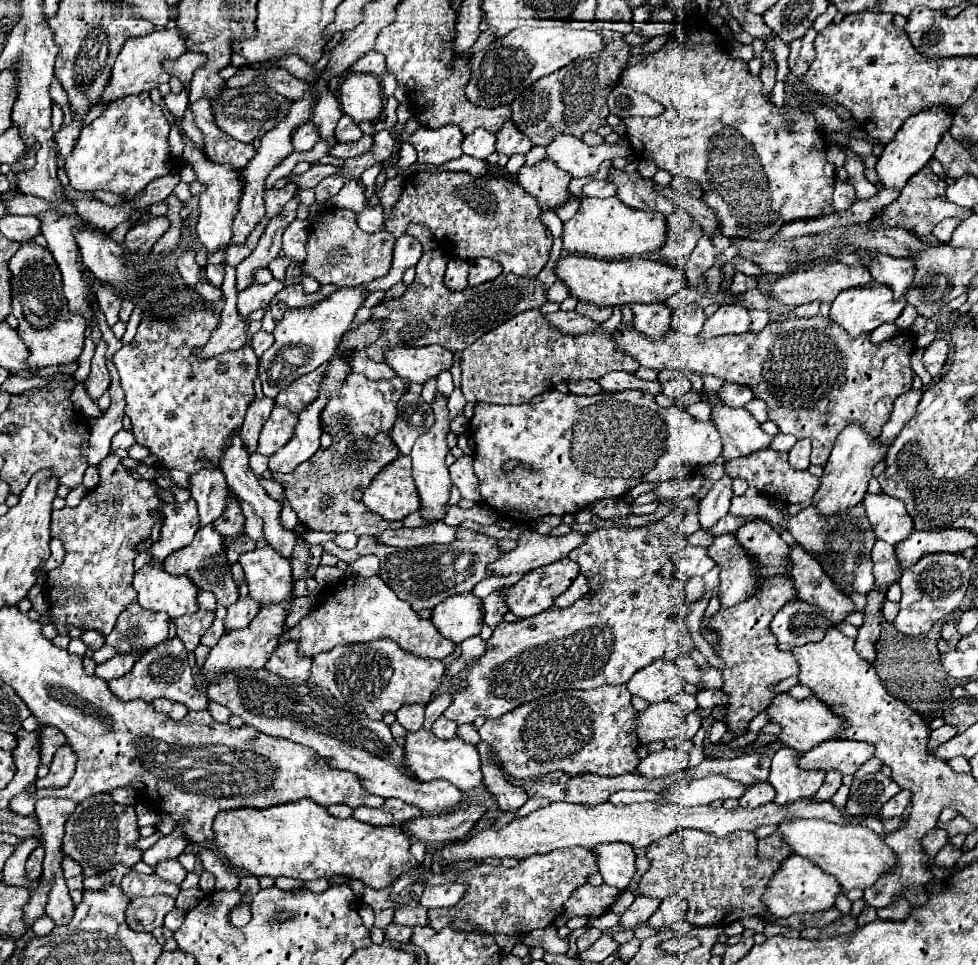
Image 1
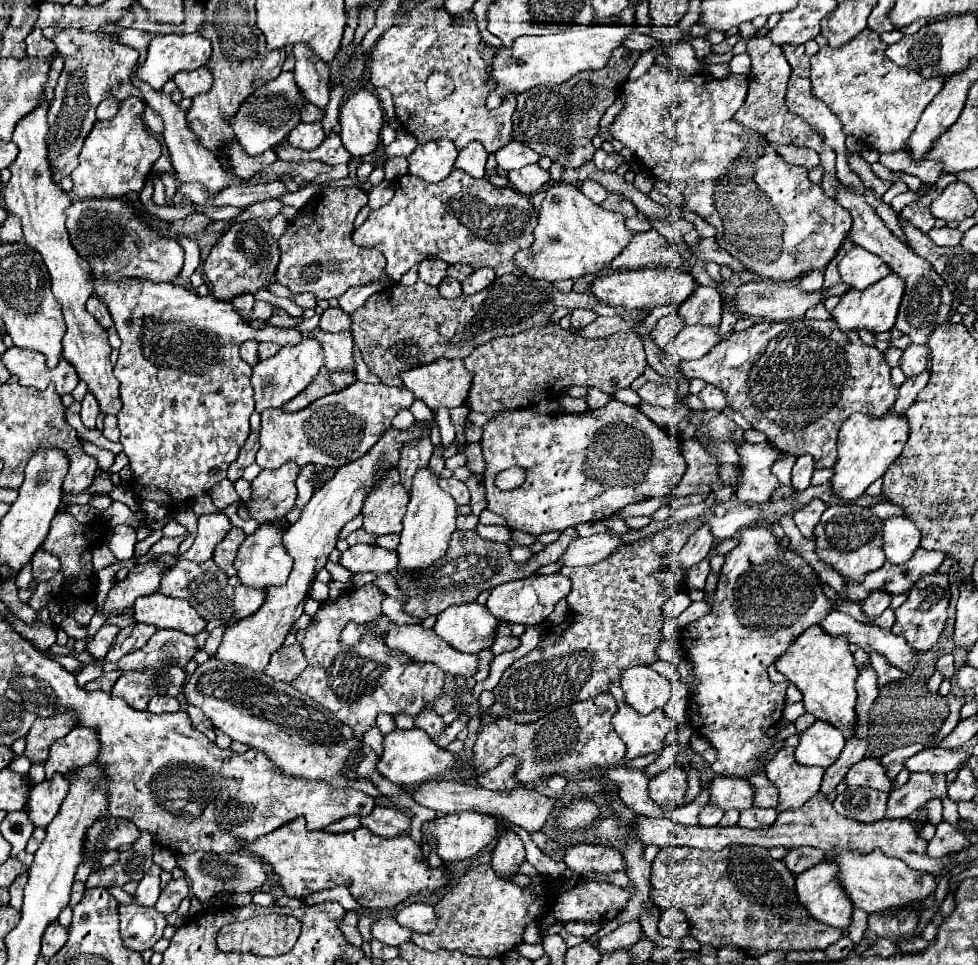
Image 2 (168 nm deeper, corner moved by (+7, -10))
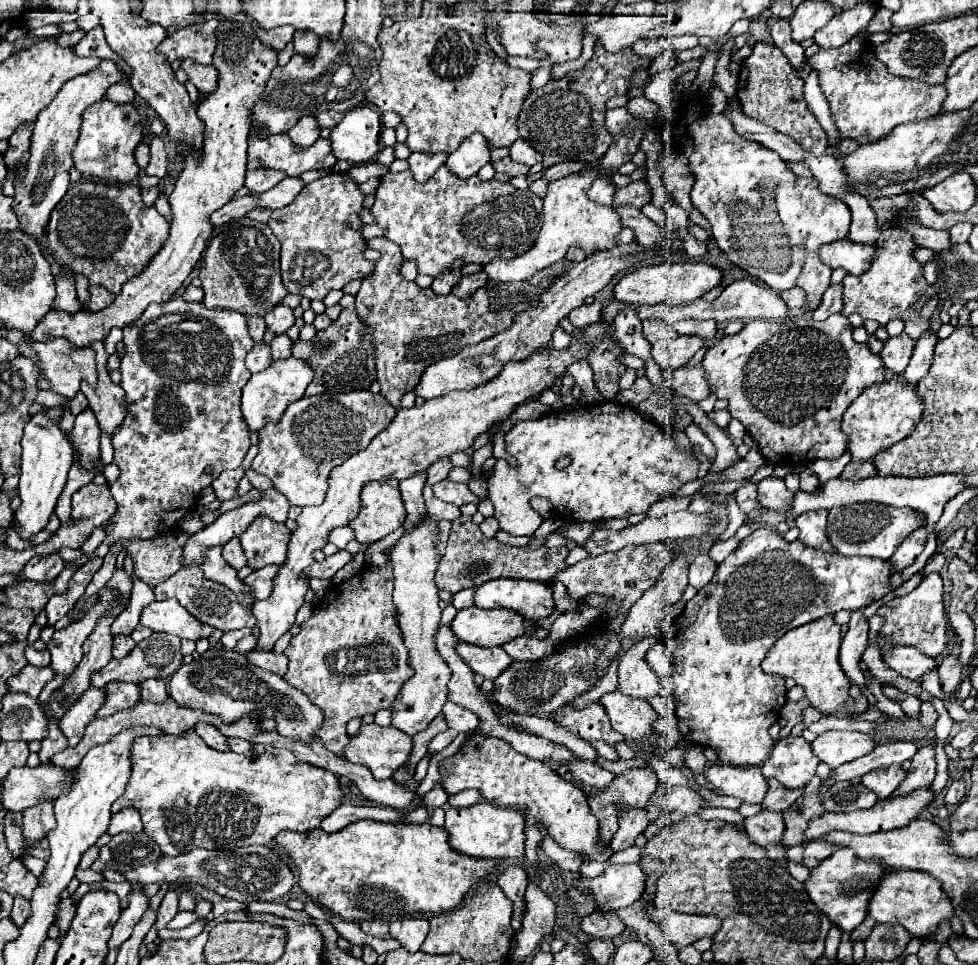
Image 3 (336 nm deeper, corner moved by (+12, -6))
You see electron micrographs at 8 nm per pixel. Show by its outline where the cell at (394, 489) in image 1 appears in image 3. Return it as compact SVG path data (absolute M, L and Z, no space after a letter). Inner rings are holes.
M396 479L372 481L362 489L362 509L348 525L354 529L356 541L374 543L404 525L406 509Z

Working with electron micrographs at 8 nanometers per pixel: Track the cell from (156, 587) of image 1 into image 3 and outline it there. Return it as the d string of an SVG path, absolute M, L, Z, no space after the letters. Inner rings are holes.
M178 599L152 601L142 609L140 623L144 627L150 627L152 631L164 631L180 639L192 639L192 641L210 637L210 633L214 631L214 627L200 623L186 609L182 609Z

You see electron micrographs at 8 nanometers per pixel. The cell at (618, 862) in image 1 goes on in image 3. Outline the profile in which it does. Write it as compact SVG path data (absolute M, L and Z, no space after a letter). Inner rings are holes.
M472 733L462 749L442 765L448 771L448 777L442 775L448 795L476 787L482 791L488 803L520 809L526 815L538 819L562 849L578 853L584 861L606 861L612 857L614 851L610 845L598 843L598 819L588 805L586 793L562 779L548 763L520 755L502 739Z

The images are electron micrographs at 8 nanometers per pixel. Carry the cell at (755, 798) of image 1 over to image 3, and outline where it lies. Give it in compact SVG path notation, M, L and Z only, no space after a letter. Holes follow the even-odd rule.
M760 811L752 817L744 819L744 829L752 843L768 849L766 857L774 859L778 865L786 867L786 849L782 847L780 839L784 833L784 821L782 813L772 813L772 811Z

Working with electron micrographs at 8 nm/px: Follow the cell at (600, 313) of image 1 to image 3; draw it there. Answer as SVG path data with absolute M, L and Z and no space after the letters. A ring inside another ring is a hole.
M598 301L584 303L584 305L576 307L574 311L570 311L568 319L576 329L580 329L580 327L586 327L590 323L598 323L600 321L600 311L602 311L602 303L598 303Z

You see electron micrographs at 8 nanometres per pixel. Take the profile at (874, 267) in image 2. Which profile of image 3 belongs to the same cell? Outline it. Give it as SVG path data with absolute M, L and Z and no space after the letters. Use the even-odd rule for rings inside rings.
M844 237L834 243L824 245L820 251L820 259L832 269L842 267L848 273L860 277L862 273L866 273L870 269L874 251L876 251L874 247L866 247L866 245L854 243L848 237Z

